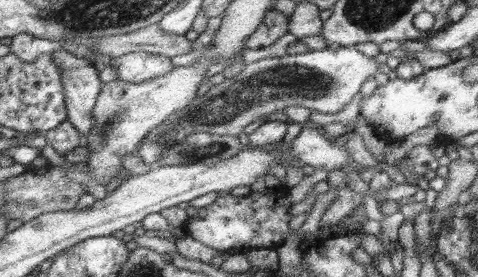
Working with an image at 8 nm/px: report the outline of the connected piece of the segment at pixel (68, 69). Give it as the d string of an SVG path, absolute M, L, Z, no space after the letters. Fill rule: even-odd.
M65 49L53 53L60 70L64 70L65 98L67 98L68 120L80 130L82 138L94 125L92 110L95 106L102 82L94 63L79 58Z

